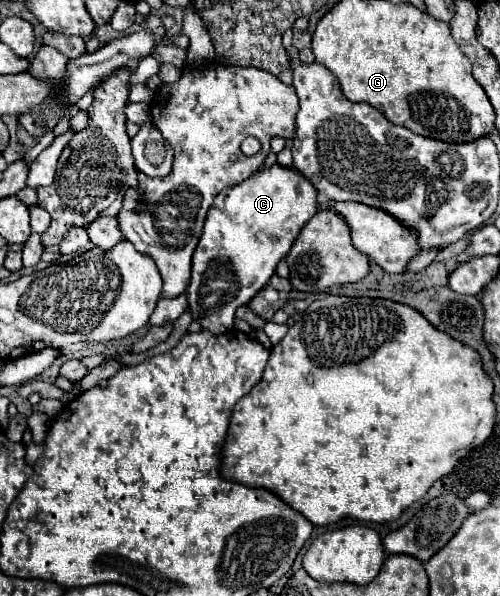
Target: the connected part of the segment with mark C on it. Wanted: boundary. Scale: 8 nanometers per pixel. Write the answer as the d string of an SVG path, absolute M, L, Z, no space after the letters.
M281 165L257 171L247 181L219 193L215 197L215 205L207 213L201 239L193 253L191 283L187 287L187 301L193 319L213 335L231 331L237 307L247 305L263 289L263 285L275 273L277 263L287 257L295 237L315 213L317 213L317 191L313 189L313 185L295 169L285 169Z

